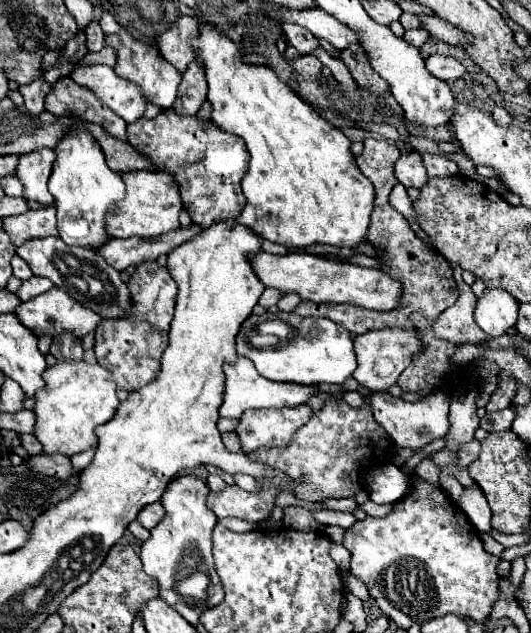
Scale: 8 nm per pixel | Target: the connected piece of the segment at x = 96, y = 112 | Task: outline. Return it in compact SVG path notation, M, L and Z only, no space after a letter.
M68 76L60 78L52 86L44 100L44 108L56 116L74 112L88 122L100 124L108 134L126 140L126 122L120 116L116 116L108 106L102 106L102 102L94 96L92 90L76 84Z

